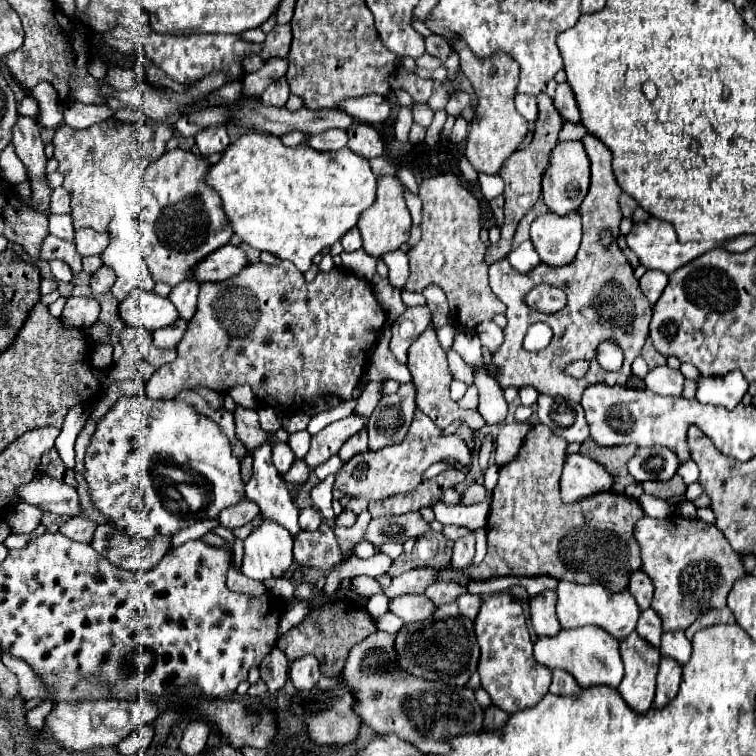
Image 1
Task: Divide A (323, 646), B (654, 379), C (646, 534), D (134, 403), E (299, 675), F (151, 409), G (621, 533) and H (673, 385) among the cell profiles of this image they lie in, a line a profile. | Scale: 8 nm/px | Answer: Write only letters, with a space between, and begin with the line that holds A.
A
B H
C
D F
E
G

